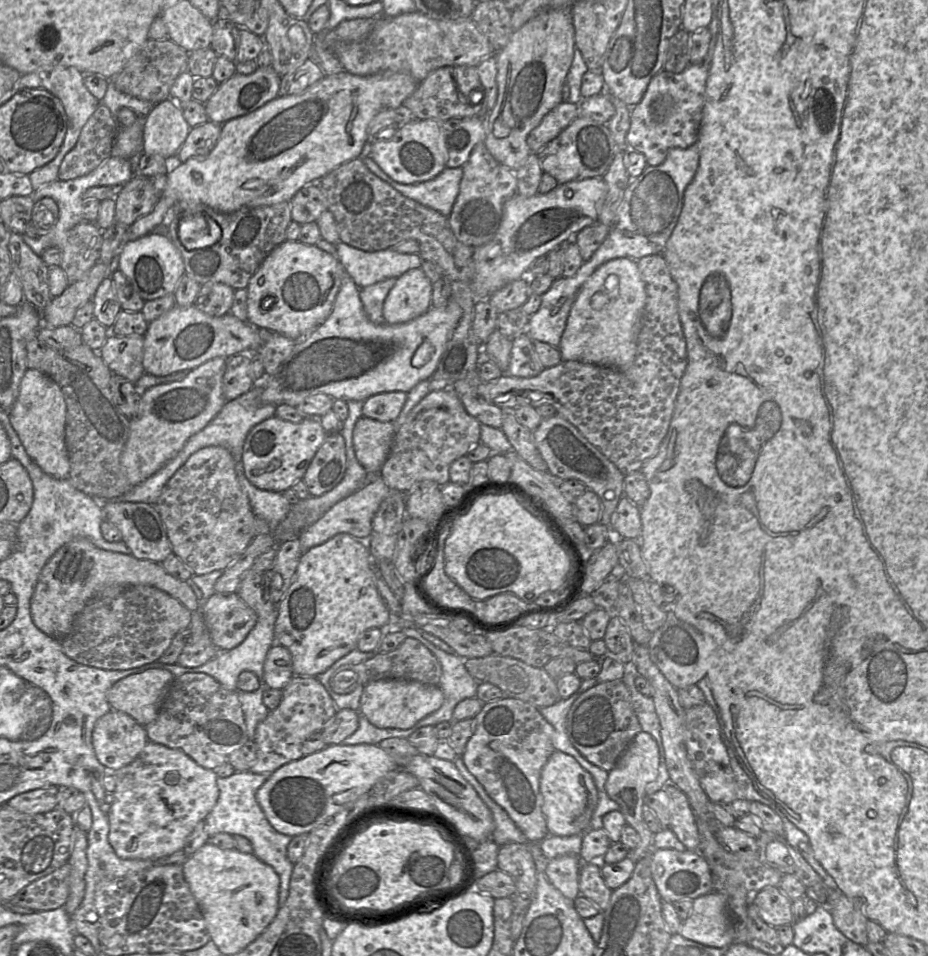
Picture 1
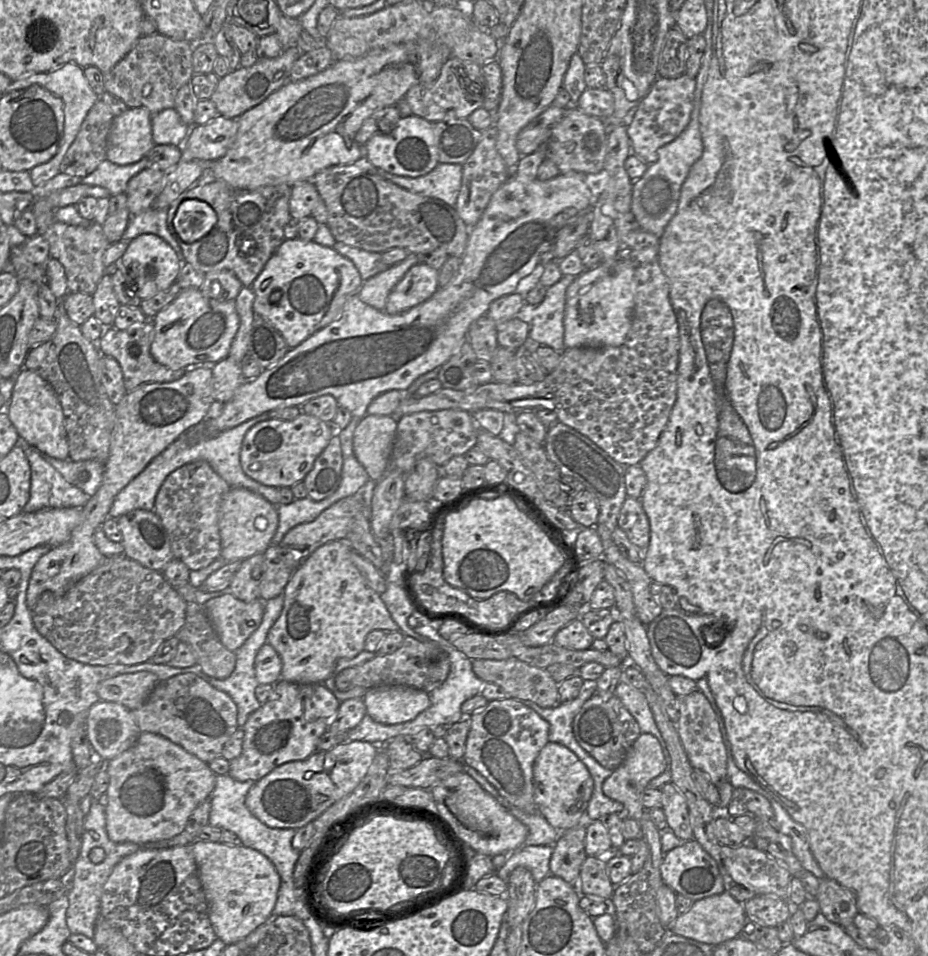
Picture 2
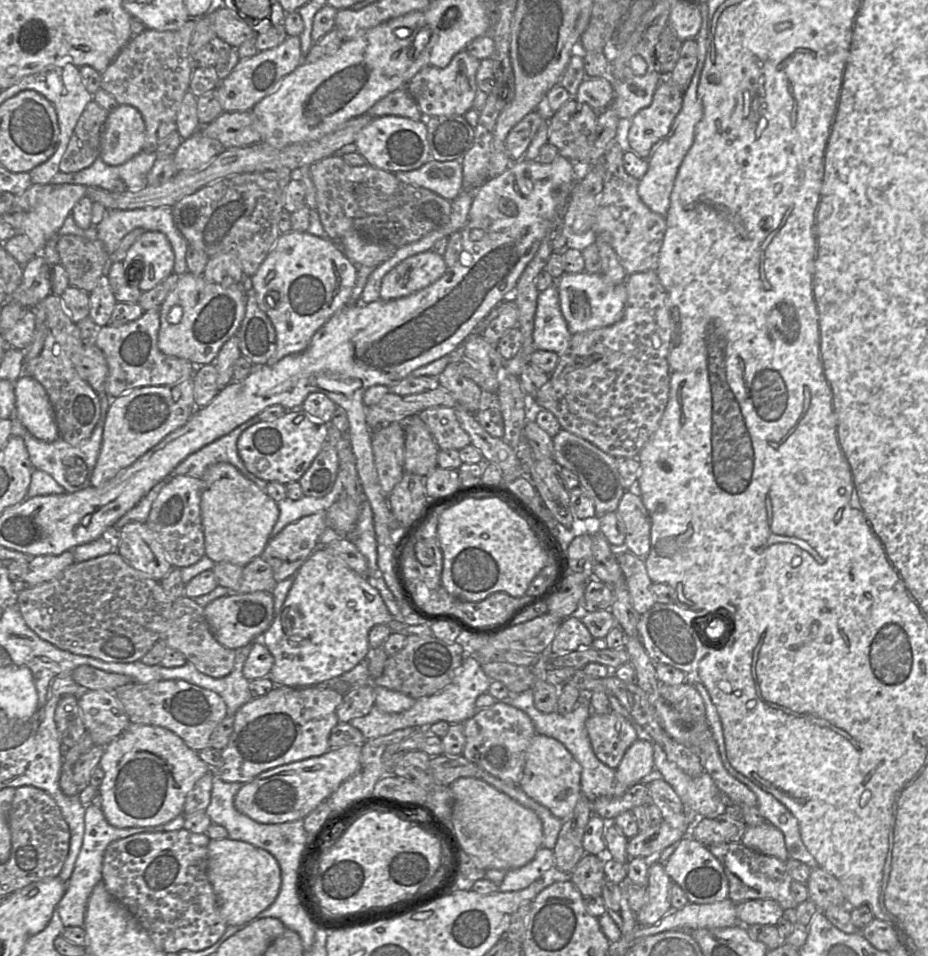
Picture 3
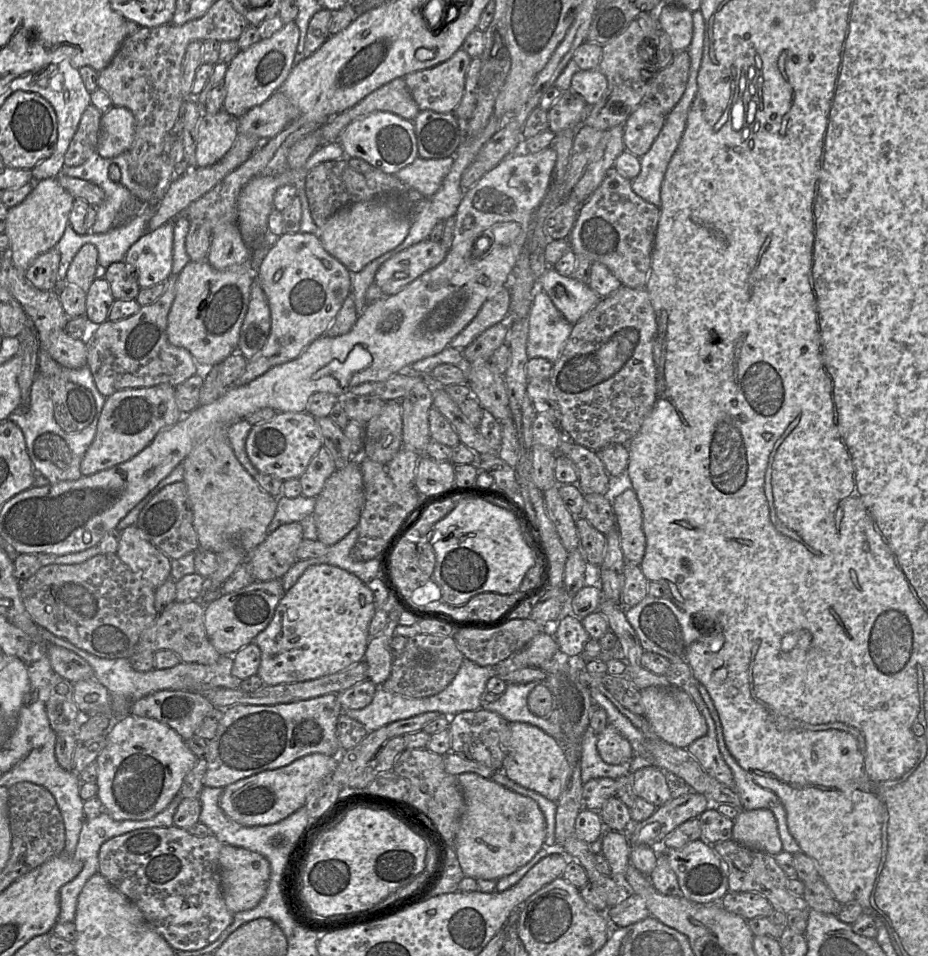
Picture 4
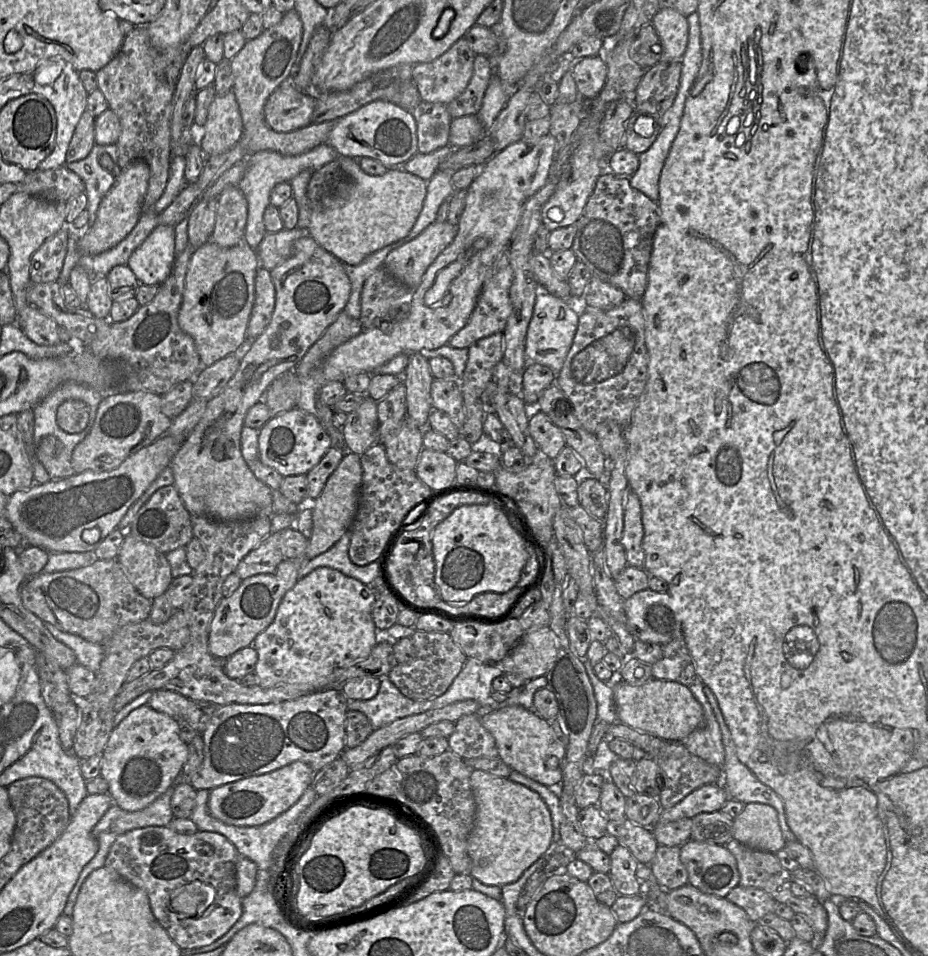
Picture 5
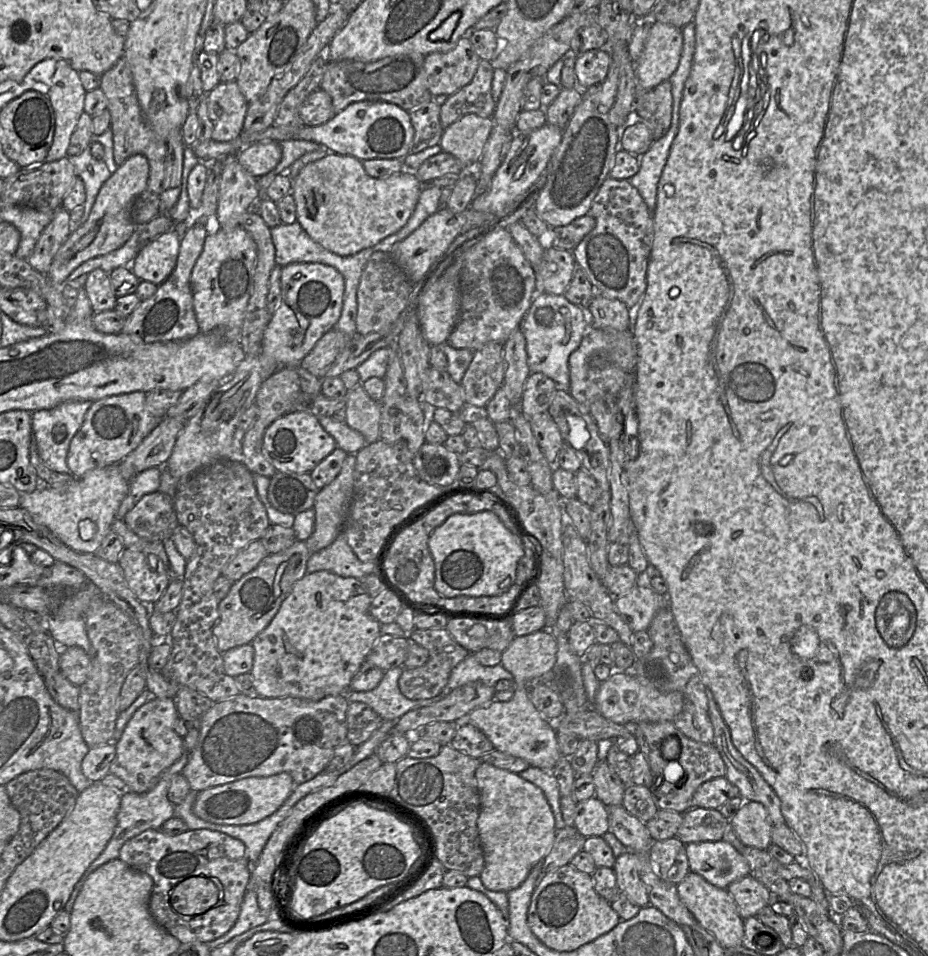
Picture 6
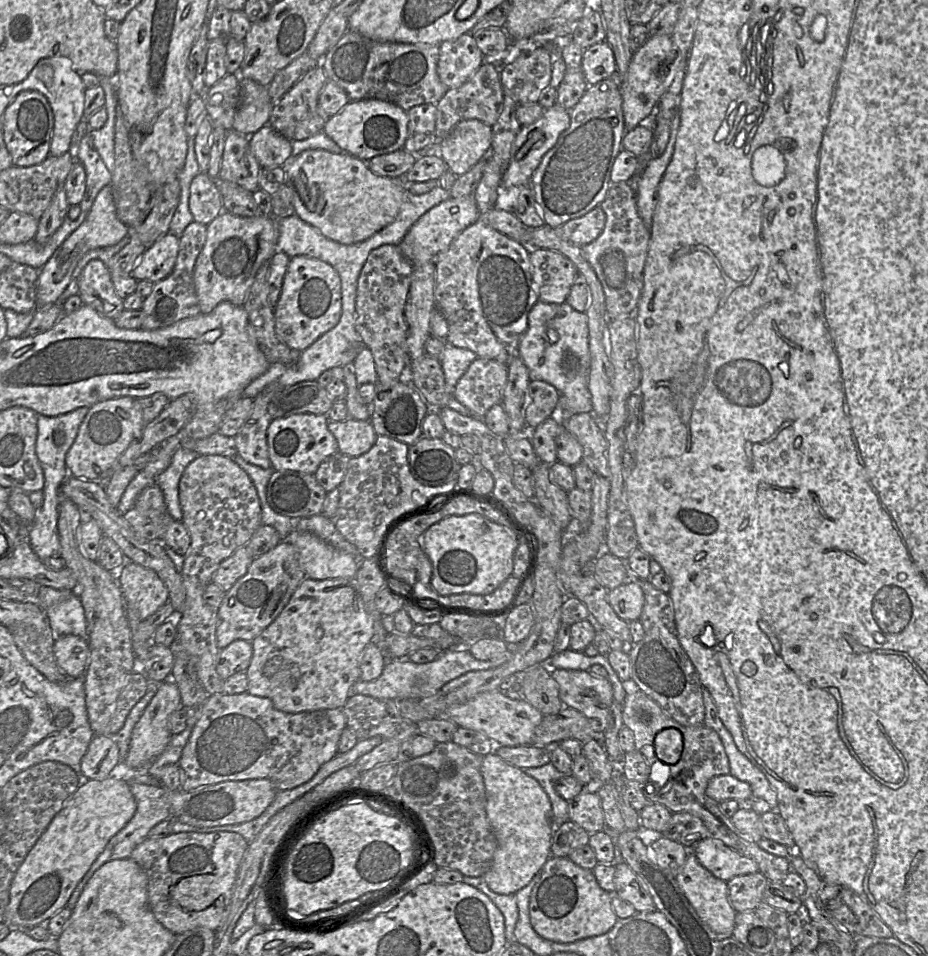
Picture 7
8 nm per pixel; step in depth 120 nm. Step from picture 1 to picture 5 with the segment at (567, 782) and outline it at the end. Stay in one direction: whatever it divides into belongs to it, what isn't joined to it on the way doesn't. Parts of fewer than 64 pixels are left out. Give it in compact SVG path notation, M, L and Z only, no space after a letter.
M519 705L481 713L482 726L494 737L499 758L512 770L545 786L559 786L562 781L565 747L549 722Z

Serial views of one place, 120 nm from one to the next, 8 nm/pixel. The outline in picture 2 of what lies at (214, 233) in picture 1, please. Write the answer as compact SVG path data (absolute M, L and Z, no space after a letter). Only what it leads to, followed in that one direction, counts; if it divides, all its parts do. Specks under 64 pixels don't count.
M190 199L181 203L174 214L173 225L180 239L193 243L205 236L216 224L215 211L204 201Z

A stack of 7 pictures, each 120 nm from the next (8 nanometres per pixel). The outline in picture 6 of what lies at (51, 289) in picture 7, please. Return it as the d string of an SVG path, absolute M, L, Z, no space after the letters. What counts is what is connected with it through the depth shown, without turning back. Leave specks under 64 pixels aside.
M141 154L130 156L118 166L100 188L86 222L72 225L69 237L55 254L47 273L53 284L62 286L79 265L91 258L108 254L127 242L136 230L131 216L132 206L137 196L146 188L148 175L149 164Z

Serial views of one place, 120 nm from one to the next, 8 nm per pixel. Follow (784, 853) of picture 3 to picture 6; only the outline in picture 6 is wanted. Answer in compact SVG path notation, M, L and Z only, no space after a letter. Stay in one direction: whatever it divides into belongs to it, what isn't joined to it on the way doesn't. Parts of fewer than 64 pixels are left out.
M744 801L730 821L733 831L744 846L766 850L772 844L773 823L762 803Z

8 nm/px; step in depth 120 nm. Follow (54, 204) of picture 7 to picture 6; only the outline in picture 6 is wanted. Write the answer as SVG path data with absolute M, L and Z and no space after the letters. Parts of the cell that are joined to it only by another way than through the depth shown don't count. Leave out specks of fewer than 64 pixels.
M62 206L54 211L51 222L44 228L28 257L29 264L42 274L48 273L52 260L72 231L70 212Z

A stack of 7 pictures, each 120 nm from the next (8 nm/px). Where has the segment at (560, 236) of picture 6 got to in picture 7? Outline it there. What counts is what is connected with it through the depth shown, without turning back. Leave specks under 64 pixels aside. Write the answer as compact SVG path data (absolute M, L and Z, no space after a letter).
M598 205L585 215L567 221L558 229L574 245L584 246L595 240L605 225L605 213Z

